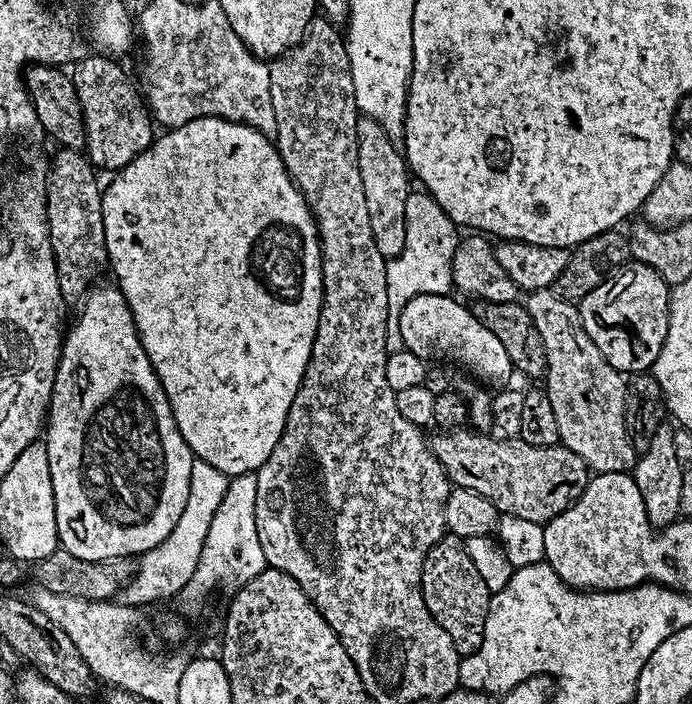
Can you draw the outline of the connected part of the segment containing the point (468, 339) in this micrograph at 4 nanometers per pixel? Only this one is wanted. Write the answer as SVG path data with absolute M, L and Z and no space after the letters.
M422 294L410 298L410 302L406 302L406 306L398 314L399 343L426 362L447 362L449 365L461 364L462 367L469 368L473 372L469 373L481 385L507 385L511 381L508 379L514 376L514 369L510 354L506 354L506 346L502 346L501 340L493 332L486 330L486 326L482 326L467 303L459 304L455 300L457 297L451 295Z

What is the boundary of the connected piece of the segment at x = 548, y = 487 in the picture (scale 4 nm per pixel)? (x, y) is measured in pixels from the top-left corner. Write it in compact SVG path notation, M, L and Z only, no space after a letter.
M467 427L432 436L432 453L457 488L476 491L489 499L497 511L541 525L549 524L586 490L590 479L588 464L574 450L558 443L554 446L530 446L519 438L501 438Z

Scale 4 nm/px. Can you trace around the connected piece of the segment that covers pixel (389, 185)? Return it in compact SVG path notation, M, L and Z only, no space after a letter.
M361 115L356 122L358 138L358 166L362 174L362 194L366 194L366 210L370 210L370 230L374 230L374 246L391 258L402 254L406 246L406 198L410 191L410 169L397 141L374 122L374 118Z

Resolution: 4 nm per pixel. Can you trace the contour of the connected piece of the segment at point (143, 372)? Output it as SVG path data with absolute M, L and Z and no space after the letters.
M115 286L95 288L93 287L84 296L78 308L80 313L76 316L76 325L73 328L71 325L67 329L64 343L60 345L60 361L56 367L52 401L48 403L44 445L50 458L50 482L54 486L56 538L59 547L83 560L101 560L102 558L118 558L119 556L136 558L154 546L158 546L158 542L162 542L162 538L166 538L166 534L170 534L170 530L174 530L174 522L178 522L178 517L186 506L186 498L190 494L190 470L194 457L190 446L182 438L182 434L174 422L172 407L162 390L158 374L142 346L126 298Z

